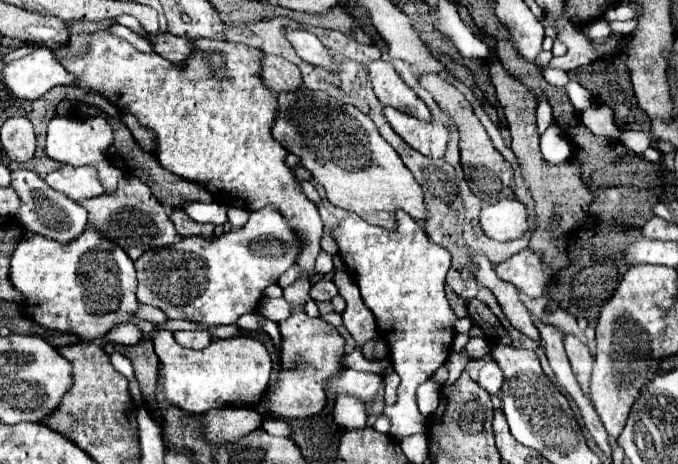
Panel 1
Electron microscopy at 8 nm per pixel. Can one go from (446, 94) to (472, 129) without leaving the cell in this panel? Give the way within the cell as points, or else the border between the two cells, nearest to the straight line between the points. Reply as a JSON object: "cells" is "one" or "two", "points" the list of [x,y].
{"cells":"one","points":[[459,112]]}

